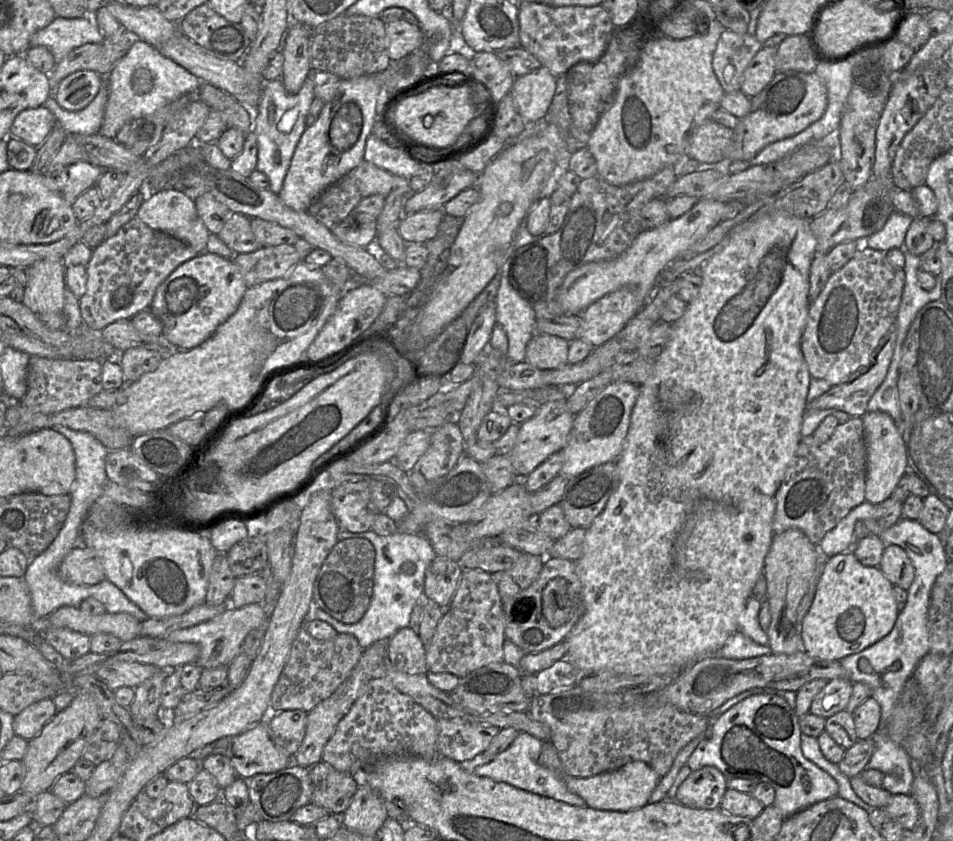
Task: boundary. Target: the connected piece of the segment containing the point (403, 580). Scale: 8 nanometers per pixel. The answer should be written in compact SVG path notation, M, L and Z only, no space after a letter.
M339 530L337 538L339 541L364 538L374 546L374 586L369 608L355 624L341 623L316 606L312 606L310 617L329 623L338 633L353 635L360 647L367 649L376 642L387 641L398 630L409 626L414 606L424 597L426 571L437 555L428 539L421 533L397 532L383 536L371 530L359 533Z

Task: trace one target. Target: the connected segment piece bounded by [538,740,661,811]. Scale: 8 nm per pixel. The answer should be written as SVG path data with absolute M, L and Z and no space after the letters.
M550 740L543 741L538 761L559 775L567 788L582 797L588 807L598 810L630 811L645 806L661 778L649 765L640 760L630 761L618 769L592 777L580 778L569 775L565 772L558 752Z

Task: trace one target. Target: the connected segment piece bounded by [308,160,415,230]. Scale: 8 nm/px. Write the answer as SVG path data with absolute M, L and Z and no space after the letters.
M363 160L358 166L321 192L312 202L308 212L331 230L345 220L362 199L375 194L387 197L392 190L400 190L406 196L415 193L411 190L409 179L392 174Z

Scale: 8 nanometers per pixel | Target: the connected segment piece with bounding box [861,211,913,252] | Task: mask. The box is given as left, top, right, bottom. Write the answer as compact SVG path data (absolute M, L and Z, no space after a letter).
M893 211L884 227L867 238L861 247L887 252L904 247L905 236L913 218L900 211Z

